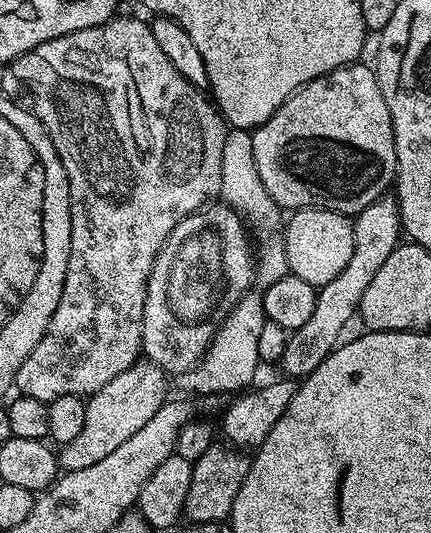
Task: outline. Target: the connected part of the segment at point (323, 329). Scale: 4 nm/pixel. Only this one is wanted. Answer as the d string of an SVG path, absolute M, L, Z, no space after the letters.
M384 196L373 200L359 214L353 218L353 256L349 256L349 264L329 284L318 287L313 316L301 325L301 328L290 331L285 352L278 362L278 369L292 380L308 378L320 364L323 363L332 350L340 345L344 337L343 329L359 312L361 296L365 296L365 288L377 276L381 264L389 260L389 252L393 252L401 242L401 223L399 221L399 203L394 197Z

